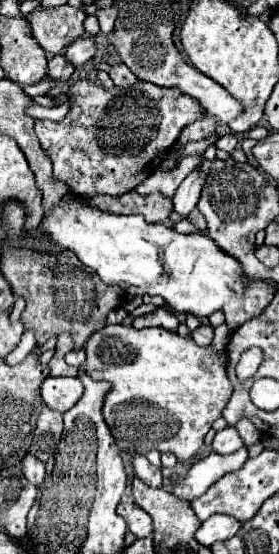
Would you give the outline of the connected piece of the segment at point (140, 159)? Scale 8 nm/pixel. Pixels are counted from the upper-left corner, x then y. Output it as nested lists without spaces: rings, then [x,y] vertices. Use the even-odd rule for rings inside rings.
[[[81,79],[69,87],[67,97],[69,113],[65,119],[59,123],[51,119],[35,121],[35,133],[53,161],[53,177],[83,199],[95,195],[119,197],[135,189],[161,165],[183,127],[205,117],[197,99],[147,81],[137,81],[129,89],[105,89],[89,79]]]

